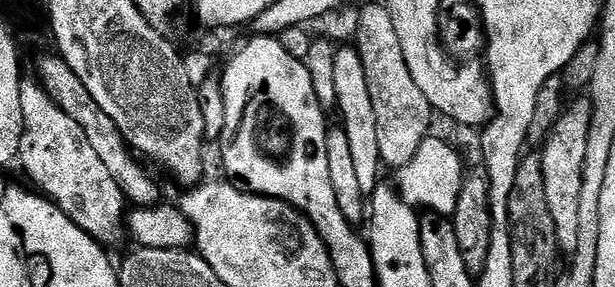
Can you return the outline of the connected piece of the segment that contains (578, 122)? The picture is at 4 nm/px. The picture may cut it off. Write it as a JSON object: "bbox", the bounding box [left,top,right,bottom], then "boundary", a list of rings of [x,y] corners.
{"bbox":[540,98,592,253],"boundary":[[[580,98],[584,99],[578,100],[573,107],[571,104],[561,114],[551,135],[543,144],[540,160],[546,185],[546,202],[550,205],[550,215],[554,217],[558,245],[564,253],[571,253],[574,245],[578,245],[578,205],[582,194],[582,169],[586,165],[586,141],[589,140],[592,116],[591,98]]]}

